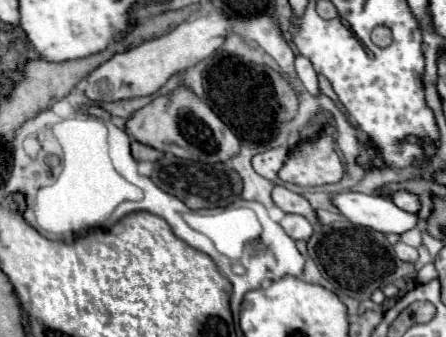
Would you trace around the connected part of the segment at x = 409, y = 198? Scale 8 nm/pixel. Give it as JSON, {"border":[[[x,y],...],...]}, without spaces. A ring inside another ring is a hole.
{"border":[[[398,191],[392,195],[392,201],[400,207],[400,209],[406,209],[408,213],[418,213],[420,209],[420,201],[416,199],[416,195],[408,193],[408,191]]]}

